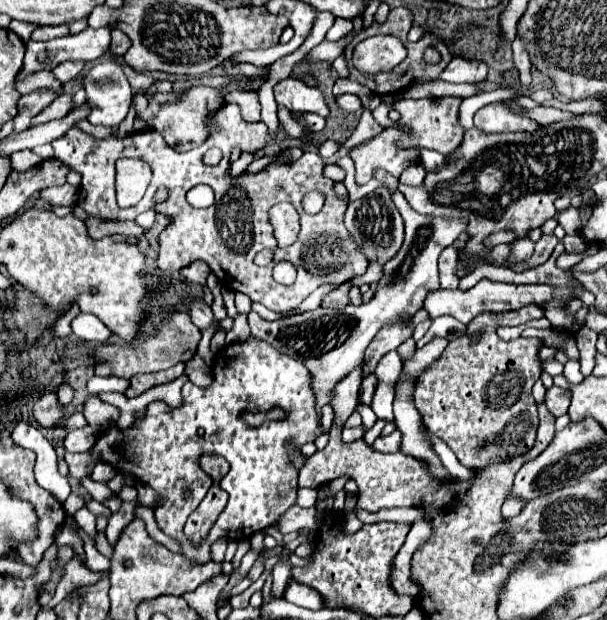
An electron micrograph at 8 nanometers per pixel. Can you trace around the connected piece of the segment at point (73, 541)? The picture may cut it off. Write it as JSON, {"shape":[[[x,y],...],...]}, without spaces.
{"shape":[[[62,526],[62,528],[60,528],[60,532],[56,534],[56,542],[58,542],[60,546],[70,546],[70,548],[74,550],[74,556],[78,556],[78,558],[82,560],[82,564],[84,564],[86,556],[84,556],[82,540],[80,540],[80,538],[78,538],[74,532],[70,532],[66,526]]]}

